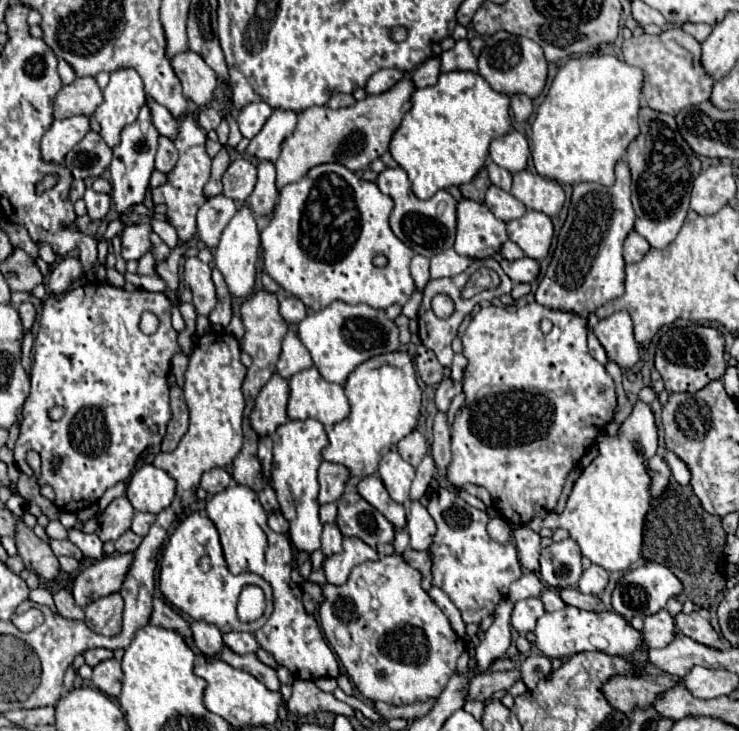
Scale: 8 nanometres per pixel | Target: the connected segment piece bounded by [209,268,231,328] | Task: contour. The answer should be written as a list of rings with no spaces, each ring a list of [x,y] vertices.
[[[213,268],[213,282],[217,288],[217,306],[209,314],[209,320],[213,324],[221,324],[225,328],[231,322],[231,294],[227,290],[227,284],[225,284],[221,272],[217,272],[217,268]]]

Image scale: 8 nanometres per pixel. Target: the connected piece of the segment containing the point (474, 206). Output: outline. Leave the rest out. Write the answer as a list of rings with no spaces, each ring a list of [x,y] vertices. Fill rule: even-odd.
[[[461,200],[457,204],[455,252],[469,258],[491,258],[507,242],[505,222],[497,220],[485,204]]]

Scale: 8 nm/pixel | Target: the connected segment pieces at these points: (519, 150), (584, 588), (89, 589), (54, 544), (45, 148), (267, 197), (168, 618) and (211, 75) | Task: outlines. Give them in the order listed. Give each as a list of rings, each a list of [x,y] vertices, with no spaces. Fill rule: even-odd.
[[[511,130],[505,136],[495,138],[491,142],[489,156],[497,166],[507,168],[509,172],[521,172],[527,166],[527,158],[529,158],[527,138]]]
[[[591,564],[591,568],[581,574],[579,590],[583,594],[595,594],[595,596],[599,596],[599,594],[603,594],[603,590],[607,588],[607,584],[609,584],[609,572],[603,570],[597,564]]]
[[[117,554],[117,556],[105,556],[93,562],[89,568],[85,568],[73,584],[73,596],[77,604],[83,608],[87,606],[87,602],[99,596],[109,596],[113,592],[119,592],[131,562],[133,554]]]
[[[49,538],[49,546],[51,546],[55,556],[73,556],[75,560],[83,558],[81,550],[73,542],[69,542],[69,540],[53,540],[53,538]]]
[[[71,116],[55,120],[41,140],[41,154],[45,162],[63,162],[67,152],[89,132],[89,116]]]
[[[263,160],[257,164],[257,184],[249,196],[247,206],[255,214],[271,214],[277,204],[277,188],[275,188],[275,164]]]
[[[153,598],[153,612],[149,618],[149,624],[153,626],[161,626],[161,628],[169,628],[169,630],[177,630],[185,642],[189,642],[189,624],[187,620],[177,614],[169,604],[165,604],[163,598]]]
[[[189,50],[177,54],[171,66],[183,86],[183,96],[187,100],[195,102],[197,106],[205,106],[207,102],[211,102],[217,88],[217,78],[215,72],[205,64],[205,60],[201,60],[201,56]]]

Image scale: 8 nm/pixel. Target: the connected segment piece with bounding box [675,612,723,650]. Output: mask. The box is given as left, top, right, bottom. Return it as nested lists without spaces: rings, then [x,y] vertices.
[[[699,612],[677,614],[677,616],[675,616],[675,626],[677,626],[685,636],[689,636],[691,640],[695,640],[695,642],[699,642],[699,644],[705,644],[705,646],[717,648],[717,650],[723,648],[723,640],[721,640],[719,634],[711,628],[709,620],[703,618]]]

